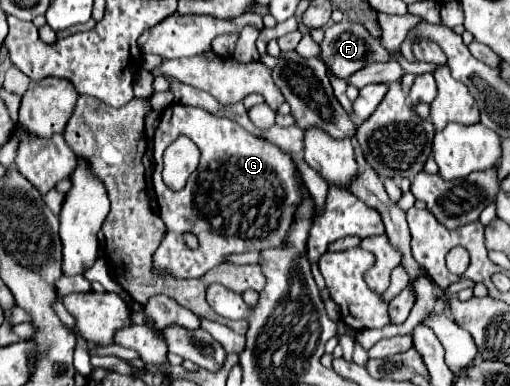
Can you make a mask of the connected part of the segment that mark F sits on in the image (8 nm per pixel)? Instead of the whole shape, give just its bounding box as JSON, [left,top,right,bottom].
[319,20,393,80]

